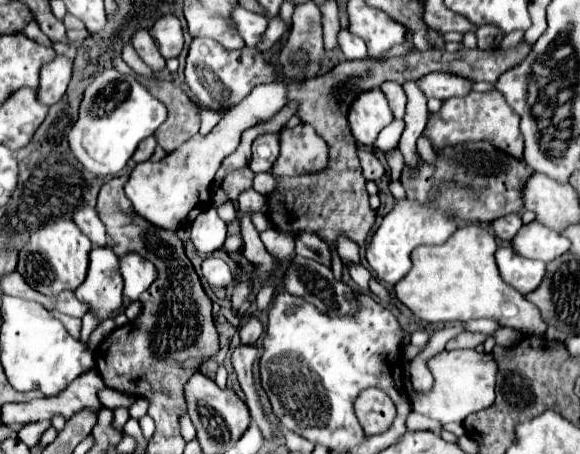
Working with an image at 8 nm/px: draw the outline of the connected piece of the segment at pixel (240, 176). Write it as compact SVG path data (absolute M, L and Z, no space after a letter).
M242 167L242 169L236 169L232 173L228 173L222 181L222 191L226 193L226 197L230 201L236 201L240 191L242 189L248 189L252 187L252 179L254 179L254 173L250 171L250 167Z

